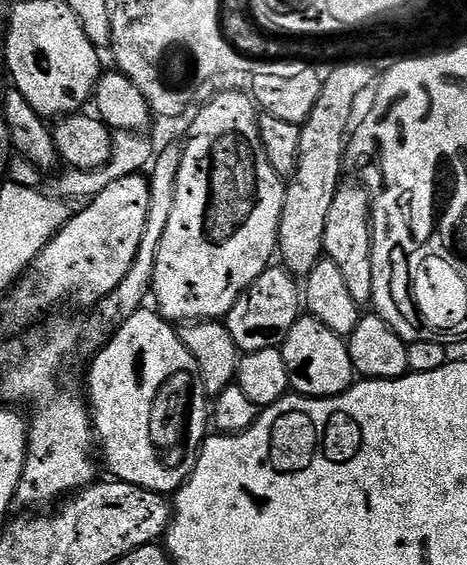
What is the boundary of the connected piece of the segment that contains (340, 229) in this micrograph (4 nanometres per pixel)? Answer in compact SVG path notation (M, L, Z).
M359 181L341 182L336 188L334 201L330 201L330 213L326 213L326 233L324 234L324 255L342 272L346 285L350 288L350 297L361 305L371 304L374 293L374 261L372 260L372 201L368 190Z

